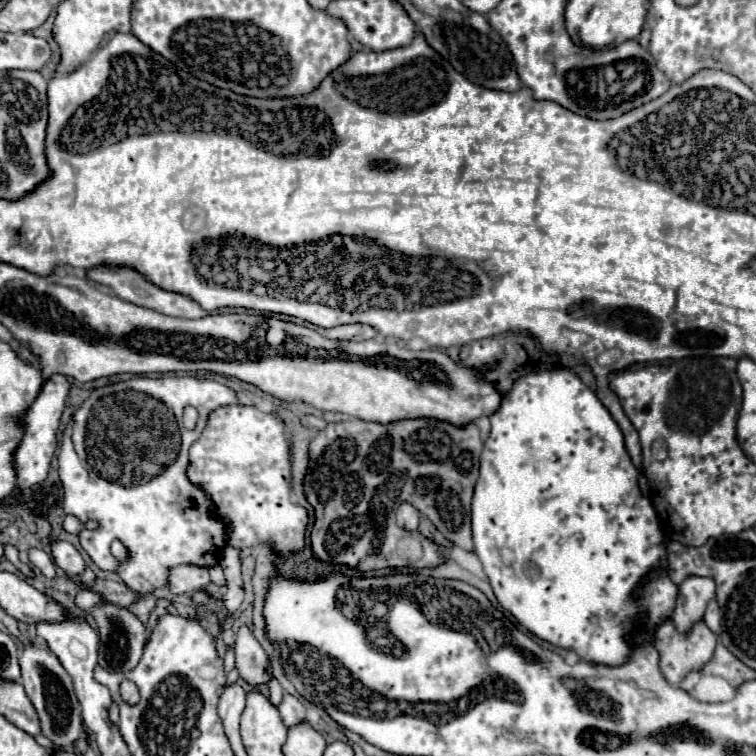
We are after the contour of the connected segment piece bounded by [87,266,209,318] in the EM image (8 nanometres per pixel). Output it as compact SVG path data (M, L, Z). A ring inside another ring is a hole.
M93 266L91 270L87 270L87 276L97 282L97 284L103 284L107 288L111 288L119 298L127 300L127 302L133 302L137 306L143 306L143 308L151 308L151 310L157 310L161 314L167 314L167 316L181 316L181 318L203 318L205 312L195 300L187 298L185 294L177 294L177 292L169 292L169 290L163 290L155 284L151 284L147 278L143 278L143 274L139 274L137 270L129 268L129 266Z

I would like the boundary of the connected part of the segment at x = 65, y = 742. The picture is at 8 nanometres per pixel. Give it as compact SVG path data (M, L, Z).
M31 642L23 646L19 654L19 666L21 666L21 684L25 682L25 692L39 714L43 736L63 748L69 748L83 734L81 706L75 696L71 676L67 674L59 658L43 642Z

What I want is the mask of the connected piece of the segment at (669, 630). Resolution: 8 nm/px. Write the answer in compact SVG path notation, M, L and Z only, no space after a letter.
M667 618L667 620L663 620L663 622L657 626L655 646L657 646L659 656L661 656L661 672L663 672L665 680L667 680L671 686L679 686L689 672L701 670L701 668L711 660L711 654L715 654L717 636L715 636L715 632L709 630L709 626L707 626L703 620L695 622L689 632L679 632L679 630L675 628L673 620Z

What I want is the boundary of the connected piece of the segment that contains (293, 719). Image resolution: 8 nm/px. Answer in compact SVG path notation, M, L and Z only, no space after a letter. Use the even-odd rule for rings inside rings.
M285 694L279 704L279 714L285 722L285 726L293 726L305 718L305 706L291 694Z

